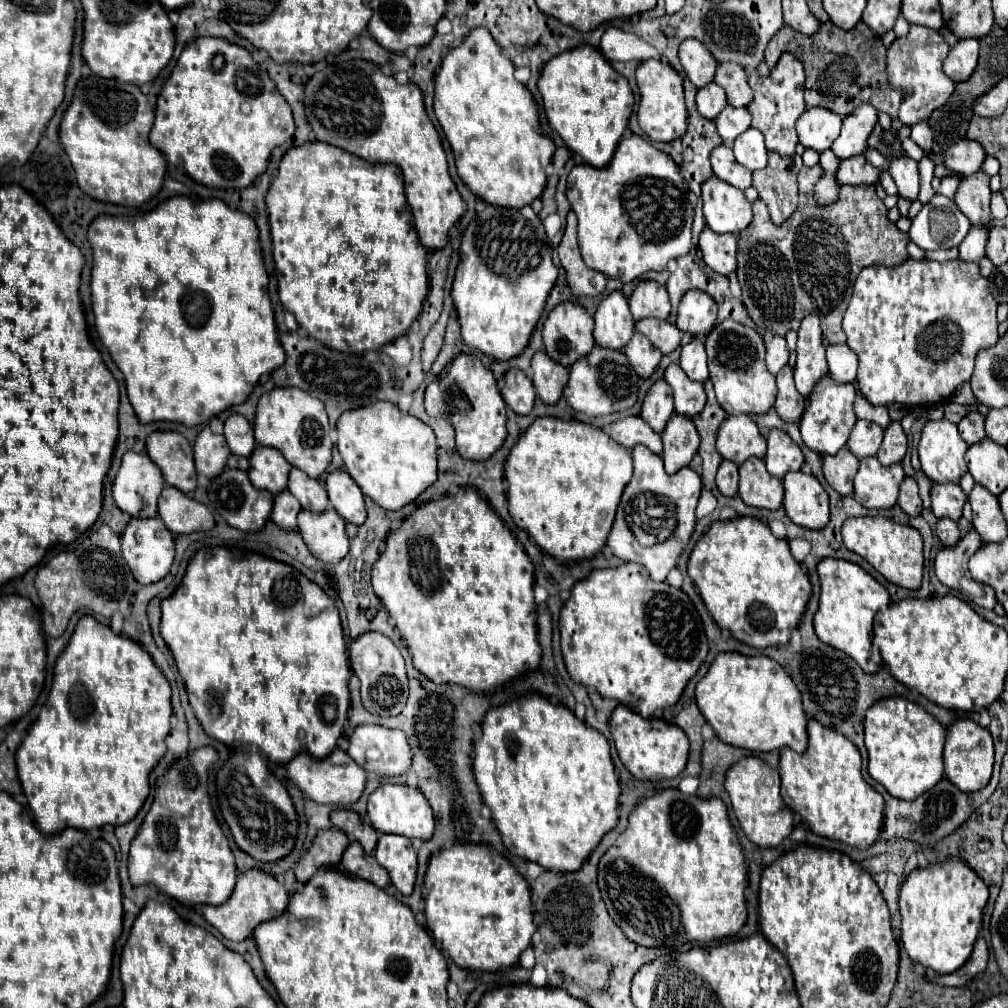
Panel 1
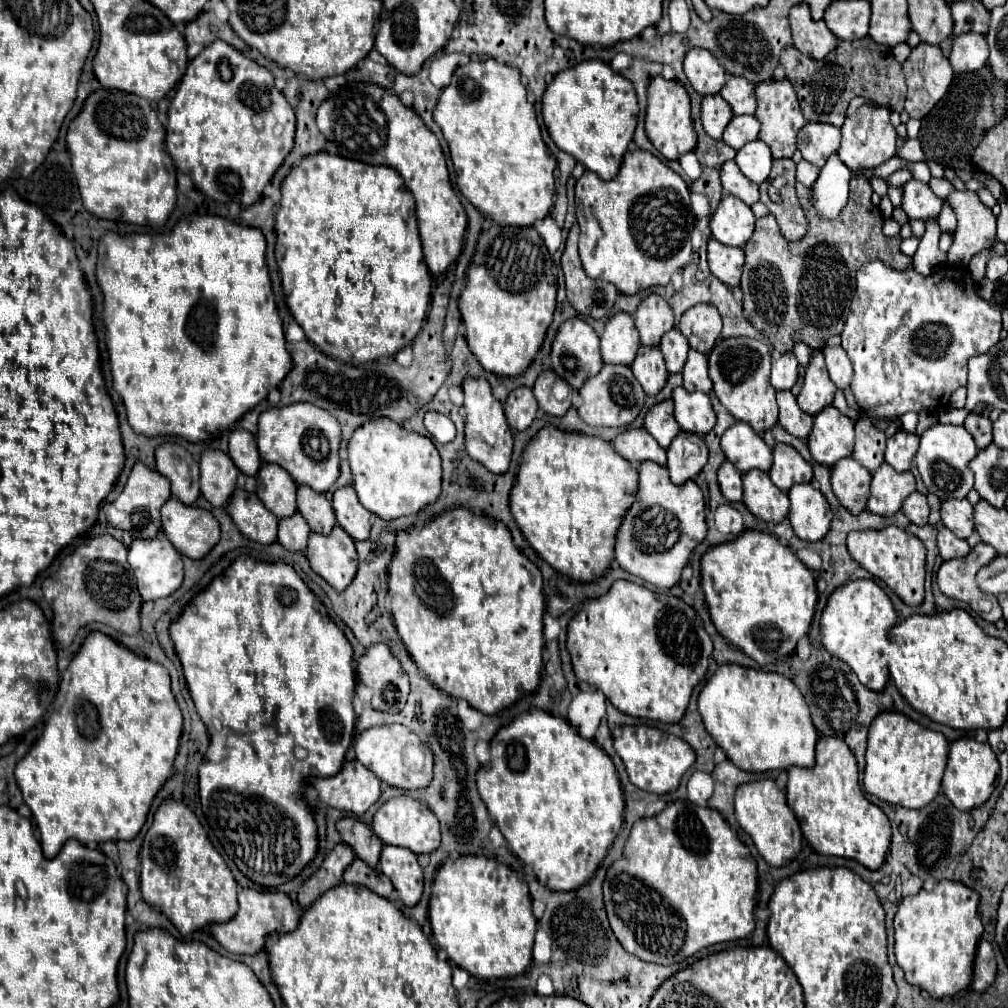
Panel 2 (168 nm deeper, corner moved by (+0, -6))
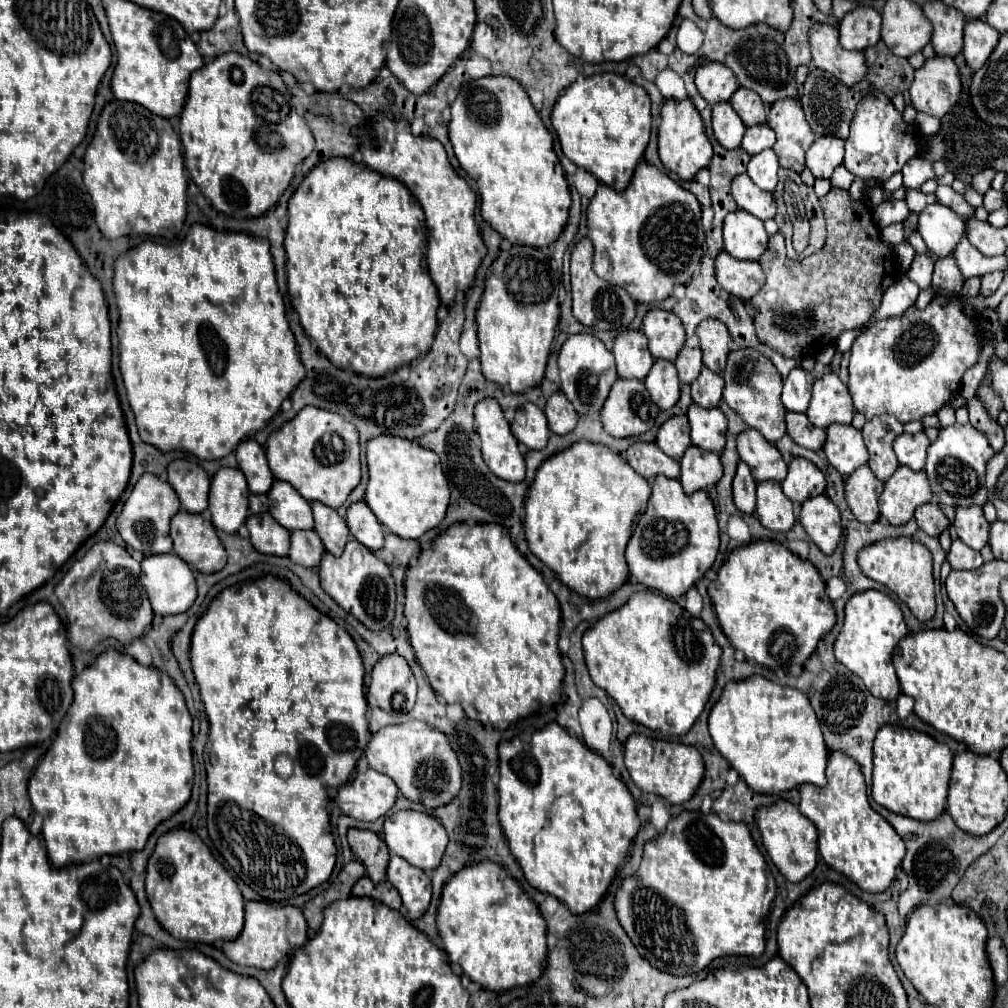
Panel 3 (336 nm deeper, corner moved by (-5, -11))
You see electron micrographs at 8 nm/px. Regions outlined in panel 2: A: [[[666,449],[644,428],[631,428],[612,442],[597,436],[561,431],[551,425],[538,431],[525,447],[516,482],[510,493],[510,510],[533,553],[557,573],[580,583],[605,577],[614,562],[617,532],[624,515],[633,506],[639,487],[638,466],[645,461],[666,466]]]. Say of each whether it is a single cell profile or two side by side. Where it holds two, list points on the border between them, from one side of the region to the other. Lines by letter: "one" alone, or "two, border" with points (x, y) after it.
A: two, border (612, 442), (613, 448), (636, 467)

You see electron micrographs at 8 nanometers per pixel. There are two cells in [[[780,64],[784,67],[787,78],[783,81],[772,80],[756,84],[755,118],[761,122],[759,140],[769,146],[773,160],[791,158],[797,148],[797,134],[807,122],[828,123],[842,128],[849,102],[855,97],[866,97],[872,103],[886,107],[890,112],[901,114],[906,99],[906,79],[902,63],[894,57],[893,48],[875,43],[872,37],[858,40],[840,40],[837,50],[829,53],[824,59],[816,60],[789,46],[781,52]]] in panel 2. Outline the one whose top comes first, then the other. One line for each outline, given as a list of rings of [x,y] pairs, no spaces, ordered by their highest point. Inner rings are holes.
[[[872,37],[840,40],[837,50],[824,59],[816,60],[789,46],[781,52],[780,64],[787,73],[805,120],[828,123],[842,128],[849,102],[855,97],[866,97],[872,103],[901,114],[906,99],[906,79],[902,63],[894,57],[893,48],[875,43]]]
[[[784,79],[766,81],[756,84],[756,111],[755,118],[761,122],[759,140],[769,146],[773,160],[791,158],[797,148],[797,134],[807,124],[801,111],[795,89],[789,80]]]

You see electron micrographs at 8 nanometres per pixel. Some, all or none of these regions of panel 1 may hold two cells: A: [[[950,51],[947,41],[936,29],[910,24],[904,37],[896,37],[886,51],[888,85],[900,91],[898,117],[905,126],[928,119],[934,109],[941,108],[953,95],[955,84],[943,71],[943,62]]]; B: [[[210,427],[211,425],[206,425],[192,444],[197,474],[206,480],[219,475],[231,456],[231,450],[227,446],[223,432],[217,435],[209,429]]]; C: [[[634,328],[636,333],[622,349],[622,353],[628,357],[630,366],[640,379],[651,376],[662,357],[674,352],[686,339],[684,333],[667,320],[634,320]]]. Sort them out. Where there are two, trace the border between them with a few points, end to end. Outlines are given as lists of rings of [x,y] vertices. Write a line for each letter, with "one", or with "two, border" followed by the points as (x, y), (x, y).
A: one
B: one
C: two, border (636, 333), (640, 332), (663, 355)

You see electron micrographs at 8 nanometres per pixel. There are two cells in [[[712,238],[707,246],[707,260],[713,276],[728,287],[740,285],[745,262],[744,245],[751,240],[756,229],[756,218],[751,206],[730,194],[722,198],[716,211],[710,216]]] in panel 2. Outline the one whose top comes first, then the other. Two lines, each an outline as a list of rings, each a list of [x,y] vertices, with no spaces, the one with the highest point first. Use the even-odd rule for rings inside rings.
[[[730,194],[722,198],[710,216],[712,238],[728,247],[744,248],[756,229],[756,218],[751,206]]]
[[[711,238],[706,251],[713,276],[728,287],[740,285],[745,262],[744,248],[728,247]]]

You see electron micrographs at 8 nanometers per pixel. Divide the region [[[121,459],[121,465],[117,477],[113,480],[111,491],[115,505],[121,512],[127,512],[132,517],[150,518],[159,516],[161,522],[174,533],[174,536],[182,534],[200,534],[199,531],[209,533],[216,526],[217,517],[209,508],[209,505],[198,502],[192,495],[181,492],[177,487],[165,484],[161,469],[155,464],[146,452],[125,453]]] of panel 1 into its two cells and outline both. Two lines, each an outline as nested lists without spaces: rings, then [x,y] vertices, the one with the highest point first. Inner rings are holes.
[[[131,450],[125,453],[122,458],[117,477],[113,480],[111,487],[115,505],[118,509],[121,509],[121,512],[129,513],[131,518],[157,516],[158,500],[164,486],[166,486],[161,469],[149,458],[149,455],[146,455],[146,452]]]
[[[168,484],[159,497],[157,516],[174,536],[200,534],[199,531],[207,534],[216,526],[217,520],[209,505],[198,502],[192,495]]]

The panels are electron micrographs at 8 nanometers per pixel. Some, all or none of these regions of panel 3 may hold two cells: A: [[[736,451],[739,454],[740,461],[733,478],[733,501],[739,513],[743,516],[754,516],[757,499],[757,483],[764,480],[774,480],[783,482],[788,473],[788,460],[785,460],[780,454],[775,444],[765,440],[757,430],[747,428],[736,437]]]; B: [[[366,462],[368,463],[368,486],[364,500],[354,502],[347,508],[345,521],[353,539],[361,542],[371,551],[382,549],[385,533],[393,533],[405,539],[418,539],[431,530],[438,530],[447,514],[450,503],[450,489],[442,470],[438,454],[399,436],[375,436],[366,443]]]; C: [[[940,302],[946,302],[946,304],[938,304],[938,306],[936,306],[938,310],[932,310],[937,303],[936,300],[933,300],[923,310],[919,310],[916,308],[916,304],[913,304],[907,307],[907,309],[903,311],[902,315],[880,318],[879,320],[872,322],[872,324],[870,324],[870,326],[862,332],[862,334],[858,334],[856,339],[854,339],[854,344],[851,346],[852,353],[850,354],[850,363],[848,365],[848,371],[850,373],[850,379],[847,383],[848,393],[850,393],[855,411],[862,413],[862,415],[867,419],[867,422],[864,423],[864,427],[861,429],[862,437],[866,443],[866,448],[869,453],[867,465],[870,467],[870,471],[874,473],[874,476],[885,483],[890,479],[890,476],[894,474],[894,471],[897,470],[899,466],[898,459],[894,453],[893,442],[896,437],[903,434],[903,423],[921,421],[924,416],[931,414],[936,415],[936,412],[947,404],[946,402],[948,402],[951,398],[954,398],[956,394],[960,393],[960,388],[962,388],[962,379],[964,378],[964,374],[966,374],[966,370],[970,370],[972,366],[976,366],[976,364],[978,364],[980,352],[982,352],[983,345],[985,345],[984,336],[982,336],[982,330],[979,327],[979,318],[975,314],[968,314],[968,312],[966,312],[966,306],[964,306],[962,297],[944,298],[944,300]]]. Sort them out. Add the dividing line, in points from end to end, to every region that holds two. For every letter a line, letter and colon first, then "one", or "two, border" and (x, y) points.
A: two, border (740, 461), (747, 465), (756, 483)
B: two, border (363, 501), (374, 516), (386, 531)
C: two, border (867, 420), (876, 415), (888, 414), (897, 418), (902, 423)

